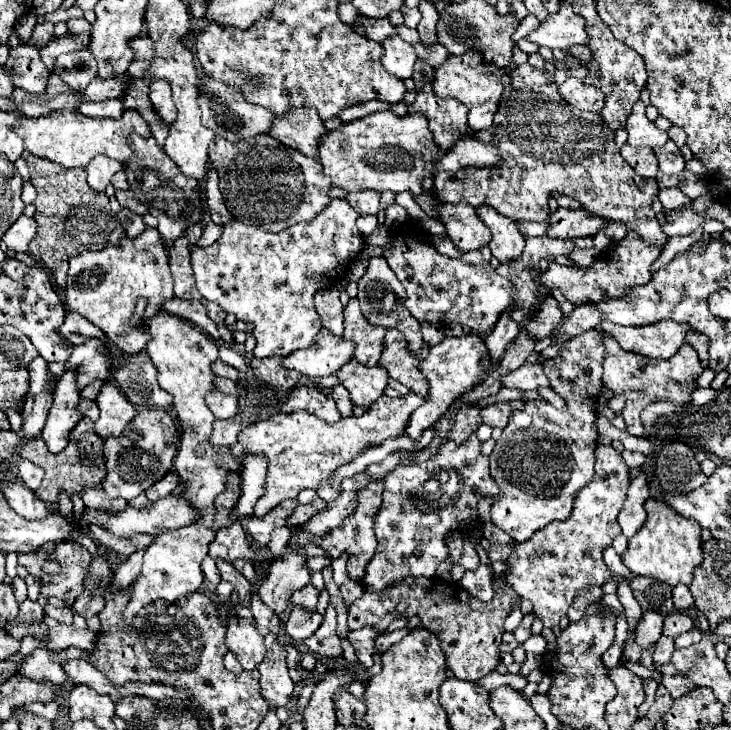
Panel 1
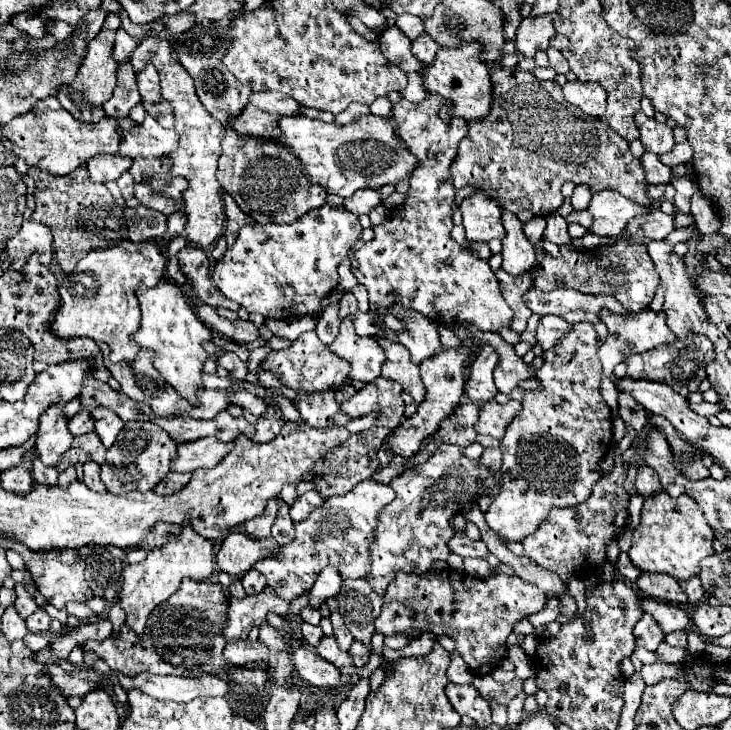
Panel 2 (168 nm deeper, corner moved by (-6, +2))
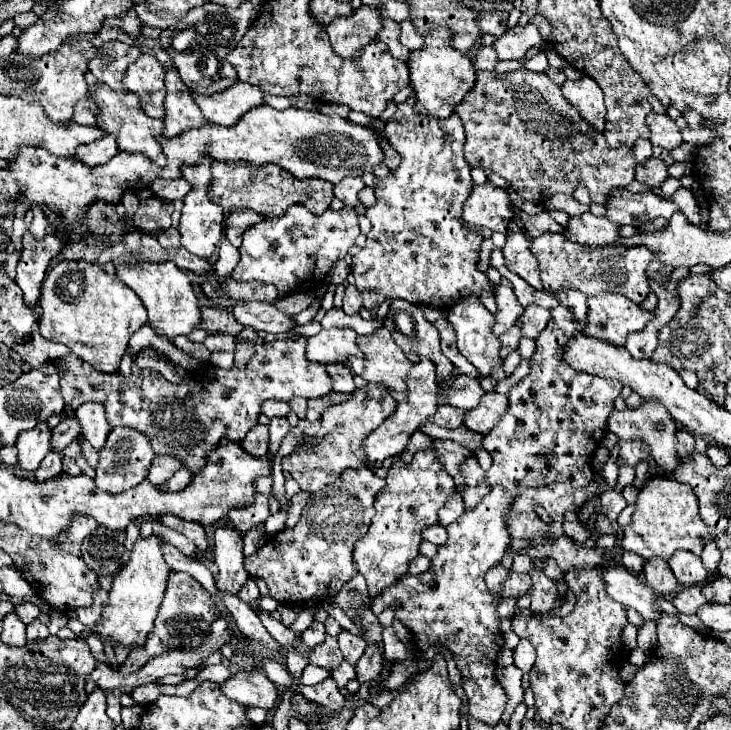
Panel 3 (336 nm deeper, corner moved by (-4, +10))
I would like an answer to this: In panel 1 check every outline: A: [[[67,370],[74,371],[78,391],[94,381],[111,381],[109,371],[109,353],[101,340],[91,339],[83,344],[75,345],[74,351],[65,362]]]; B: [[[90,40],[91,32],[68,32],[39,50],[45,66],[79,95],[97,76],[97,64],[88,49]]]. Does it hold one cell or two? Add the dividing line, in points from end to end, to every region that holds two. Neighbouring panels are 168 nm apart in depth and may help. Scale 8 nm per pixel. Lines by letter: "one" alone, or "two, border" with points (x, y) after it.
A: one
B: two, border (87, 48), (69, 50), (62, 53), (53, 62), (52, 69)

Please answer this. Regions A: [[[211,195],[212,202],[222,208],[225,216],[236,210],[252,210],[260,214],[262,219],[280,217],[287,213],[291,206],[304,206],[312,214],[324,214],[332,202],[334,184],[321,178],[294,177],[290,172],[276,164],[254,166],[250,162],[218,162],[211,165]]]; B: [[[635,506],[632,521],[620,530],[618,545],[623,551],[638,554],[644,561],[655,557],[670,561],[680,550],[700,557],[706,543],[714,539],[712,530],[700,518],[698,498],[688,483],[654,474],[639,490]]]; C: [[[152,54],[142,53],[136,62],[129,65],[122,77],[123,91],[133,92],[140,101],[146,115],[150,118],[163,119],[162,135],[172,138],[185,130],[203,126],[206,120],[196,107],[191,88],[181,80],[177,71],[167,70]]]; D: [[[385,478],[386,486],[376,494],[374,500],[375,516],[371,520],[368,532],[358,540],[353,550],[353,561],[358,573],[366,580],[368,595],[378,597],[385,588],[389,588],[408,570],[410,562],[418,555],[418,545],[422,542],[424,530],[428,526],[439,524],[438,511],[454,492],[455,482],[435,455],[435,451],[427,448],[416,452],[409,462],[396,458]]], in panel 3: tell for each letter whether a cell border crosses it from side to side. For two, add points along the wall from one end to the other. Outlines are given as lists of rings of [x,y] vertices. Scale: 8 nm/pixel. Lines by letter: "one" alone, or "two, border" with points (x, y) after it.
A: one
B: one
C: two, border (168, 70), (164, 74), (164, 88), (166, 92), (163, 100), (163, 118)
D: one

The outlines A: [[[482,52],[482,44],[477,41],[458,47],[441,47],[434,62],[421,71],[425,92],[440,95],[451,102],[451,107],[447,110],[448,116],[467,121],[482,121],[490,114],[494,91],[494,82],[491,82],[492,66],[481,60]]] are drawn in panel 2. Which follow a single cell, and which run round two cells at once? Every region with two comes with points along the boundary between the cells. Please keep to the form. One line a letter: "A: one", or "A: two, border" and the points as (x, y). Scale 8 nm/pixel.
A: one

